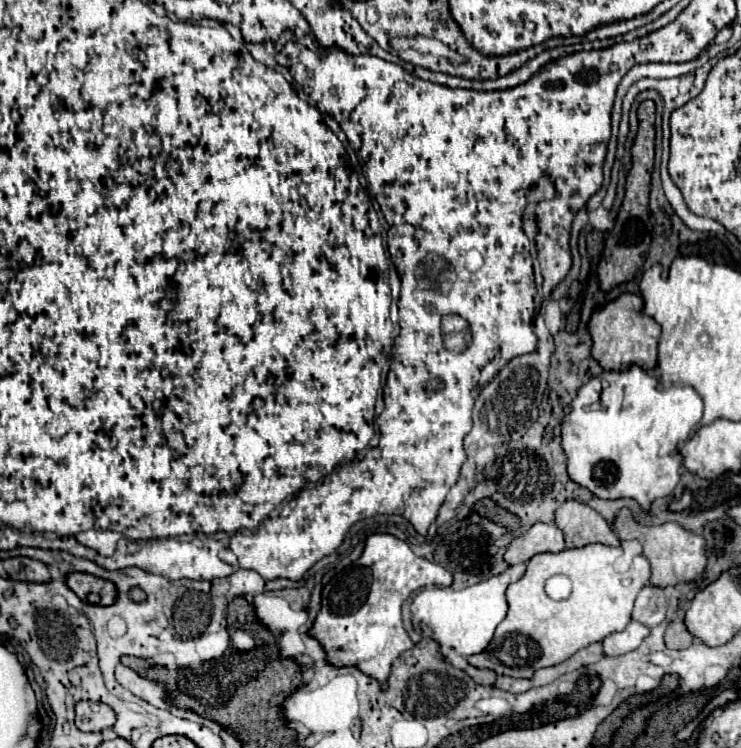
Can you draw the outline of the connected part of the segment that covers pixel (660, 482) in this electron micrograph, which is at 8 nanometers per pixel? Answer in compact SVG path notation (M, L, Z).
M630 366L628 370L620 372L608 370L598 378L606 380L608 384L600 392L600 406L590 410L590 404L584 398L586 394L582 394L570 404L572 410L562 422L562 448L568 458L568 474L576 484L588 488L598 498L632 498L642 506L642 510L648 510L656 498L668 496L678 484L683 457L676 448L678 442L687 440L699 428L702 398L696 394L696 390L692 390L692 386L658 388L656 378L638 366Z

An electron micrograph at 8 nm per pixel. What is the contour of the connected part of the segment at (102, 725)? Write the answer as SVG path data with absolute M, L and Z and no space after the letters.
M84 700L76 704L76 726L82 732L102 732L106 728L112 728L114 722L114 710L102 702Z

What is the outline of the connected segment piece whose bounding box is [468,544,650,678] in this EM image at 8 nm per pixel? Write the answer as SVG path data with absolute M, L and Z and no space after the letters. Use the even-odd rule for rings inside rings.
M586 544L582 548L562 550L556 554L536 554L526 564L526 574L512 586L508 586L508 616L496 628L492 642L484 652L474 654L468 662L482 670L494 670L498 676L512 678L532 678L536 670L556 666L594 642L602 642L608 634L624 630L630 622L630 612L638 592L650 580L650 564L644 556L628 558L622 548L612 548L604 544Z

